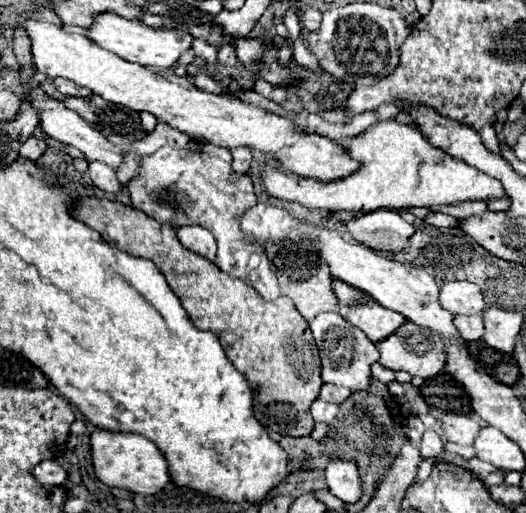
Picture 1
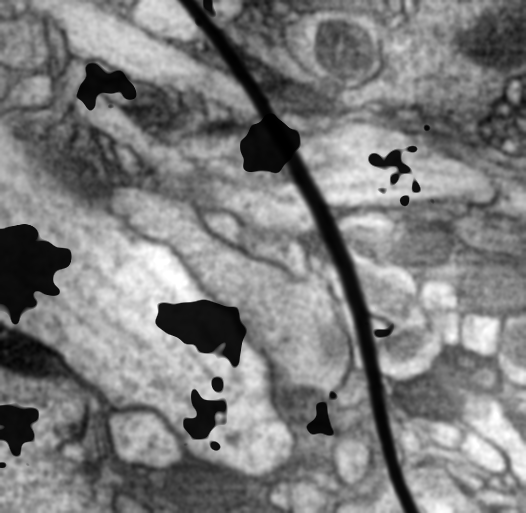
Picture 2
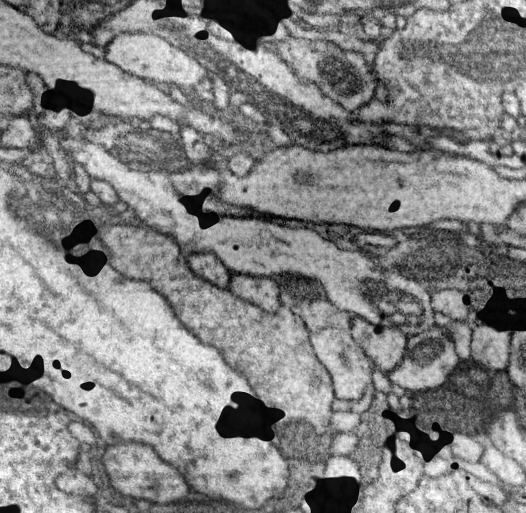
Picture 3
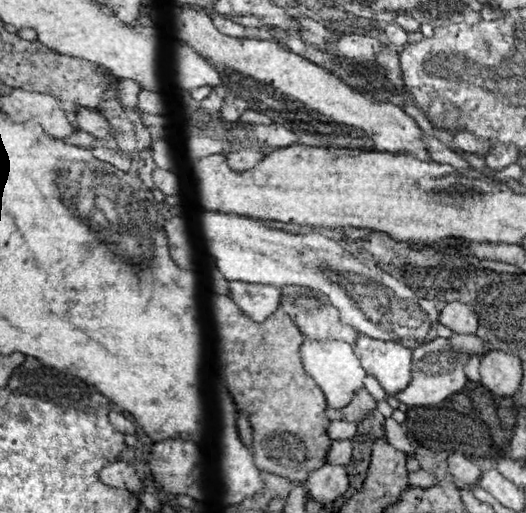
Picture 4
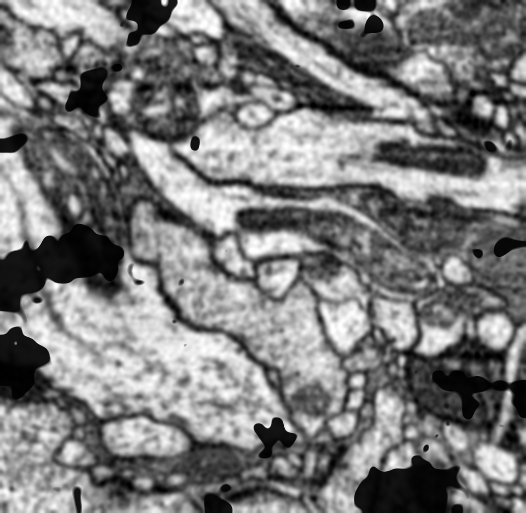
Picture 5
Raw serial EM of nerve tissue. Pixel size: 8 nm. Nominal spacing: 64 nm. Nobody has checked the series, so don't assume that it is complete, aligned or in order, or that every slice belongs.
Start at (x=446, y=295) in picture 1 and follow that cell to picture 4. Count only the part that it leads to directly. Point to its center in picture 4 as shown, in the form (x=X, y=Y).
(x=457, y=316)

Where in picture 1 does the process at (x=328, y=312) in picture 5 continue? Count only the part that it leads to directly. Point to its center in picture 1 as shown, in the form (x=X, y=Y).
(x=346, y=353)

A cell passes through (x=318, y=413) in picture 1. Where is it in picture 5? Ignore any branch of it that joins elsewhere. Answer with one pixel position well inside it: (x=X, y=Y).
(x=358, y=380)

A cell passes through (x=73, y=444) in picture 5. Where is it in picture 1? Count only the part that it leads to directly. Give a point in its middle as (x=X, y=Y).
(x=49, y=473)

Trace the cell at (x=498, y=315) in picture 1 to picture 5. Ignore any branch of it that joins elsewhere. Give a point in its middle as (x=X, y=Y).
(x=494, y=330)

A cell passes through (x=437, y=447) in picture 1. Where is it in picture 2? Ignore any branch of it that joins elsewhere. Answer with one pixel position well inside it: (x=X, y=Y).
(x=410, y=442)

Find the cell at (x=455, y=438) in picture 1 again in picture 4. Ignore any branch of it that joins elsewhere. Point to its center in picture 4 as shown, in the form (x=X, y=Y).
(x=463, y=468)

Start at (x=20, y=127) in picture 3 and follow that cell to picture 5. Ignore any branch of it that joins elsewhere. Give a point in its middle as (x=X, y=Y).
(x=61, y=94)

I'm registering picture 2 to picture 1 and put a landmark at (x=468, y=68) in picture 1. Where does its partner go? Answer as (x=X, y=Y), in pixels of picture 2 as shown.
(x=454, y=68)

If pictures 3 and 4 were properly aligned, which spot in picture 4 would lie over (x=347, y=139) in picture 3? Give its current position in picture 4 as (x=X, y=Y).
(x=369, y=144)

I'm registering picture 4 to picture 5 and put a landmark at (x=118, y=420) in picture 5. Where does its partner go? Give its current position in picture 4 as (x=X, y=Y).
(x=170, y=444)

